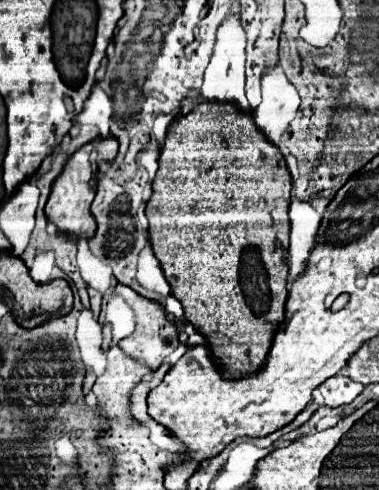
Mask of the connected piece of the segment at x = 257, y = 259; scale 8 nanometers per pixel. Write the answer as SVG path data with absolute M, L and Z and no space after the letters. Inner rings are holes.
M199 103L195 111L189 115L181 115L173 121L165 147L159 157L159 171L153 181L153 195L147 203L147 219L149 219L149 241L153 247L153 253L165 273L167 283L171 285L171 293L175 299L181 301L185 309L185 321L189 321L201 335L205 335L207 347L211 351L211 357L217 359L219 369L223 371L223 377L241 379L243 375L253 375L263 367L267 361L267 351L271 349L271 339L275 331L279 329L279 323L283 323L285 315L285 301L287 301L287 247L289 247L289 197L291 197L291 175L287 171L285 159L273 143L267 141L265 135L259 133L259 129L253 125L253 117L249 113L243 113L235 109L235 105L229 103Z

